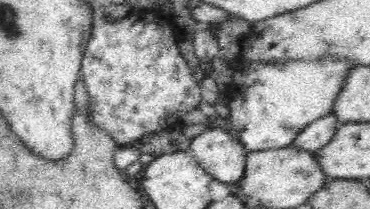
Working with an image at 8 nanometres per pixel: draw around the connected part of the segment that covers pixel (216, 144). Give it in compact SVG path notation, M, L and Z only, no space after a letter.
M211 128L192 141L190 152L213 180L237 186L245 179L248 153L230 131Z

